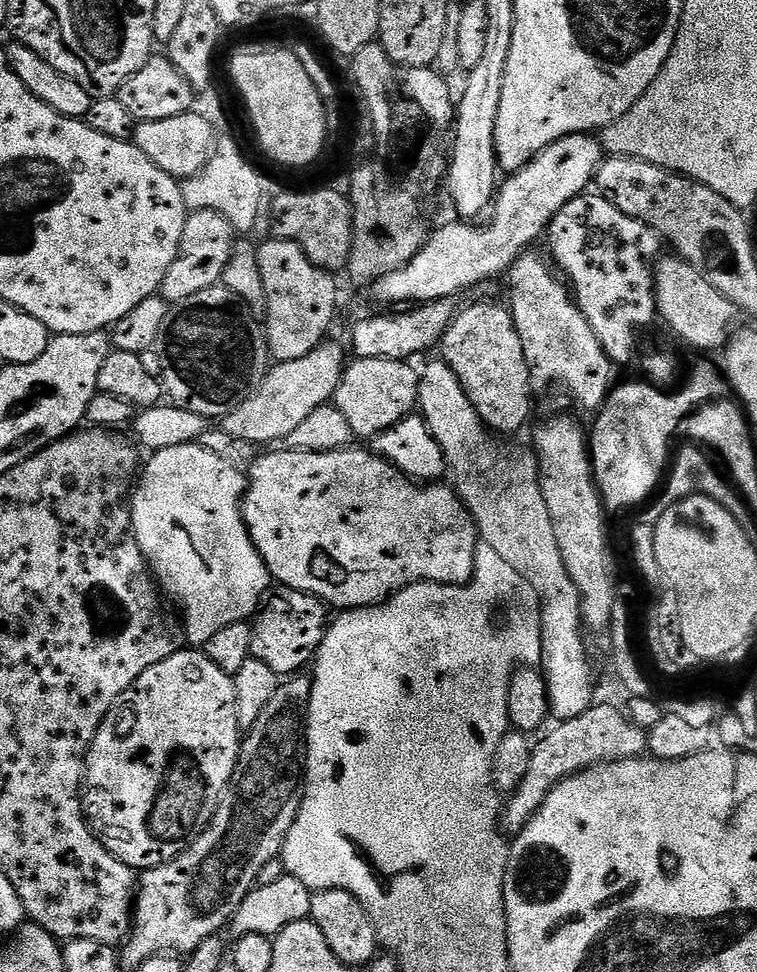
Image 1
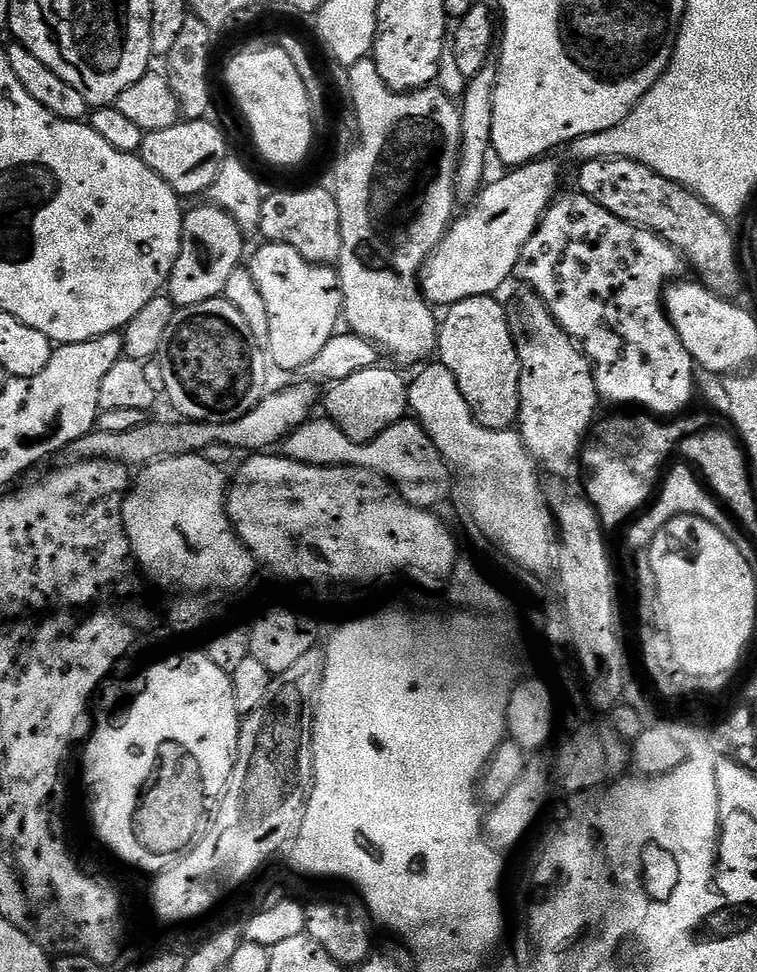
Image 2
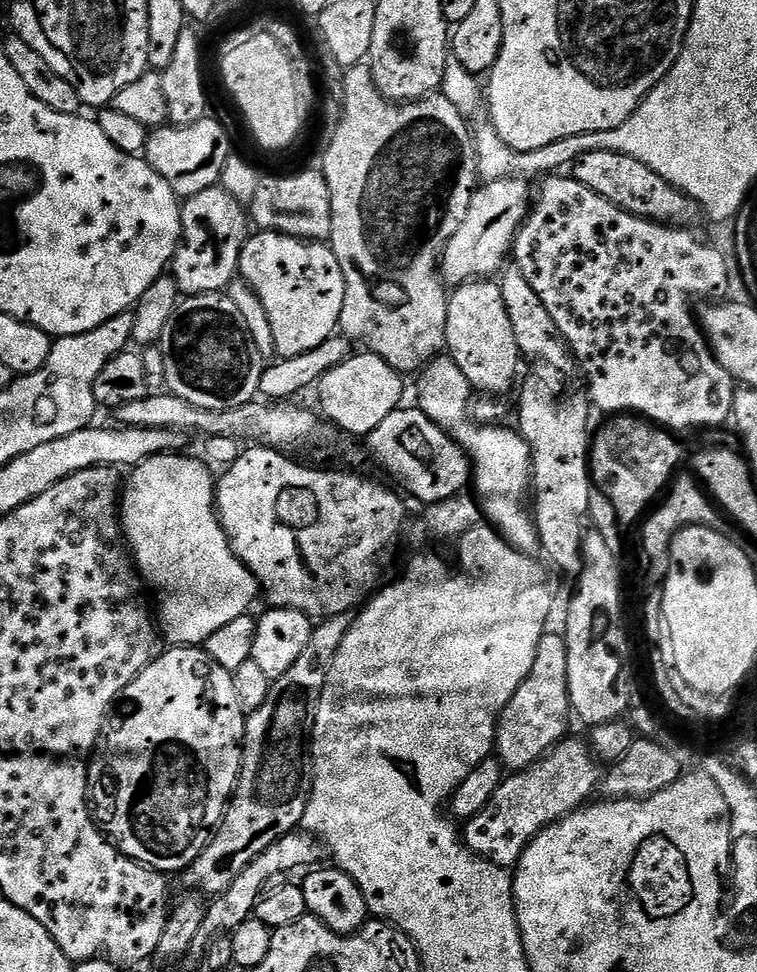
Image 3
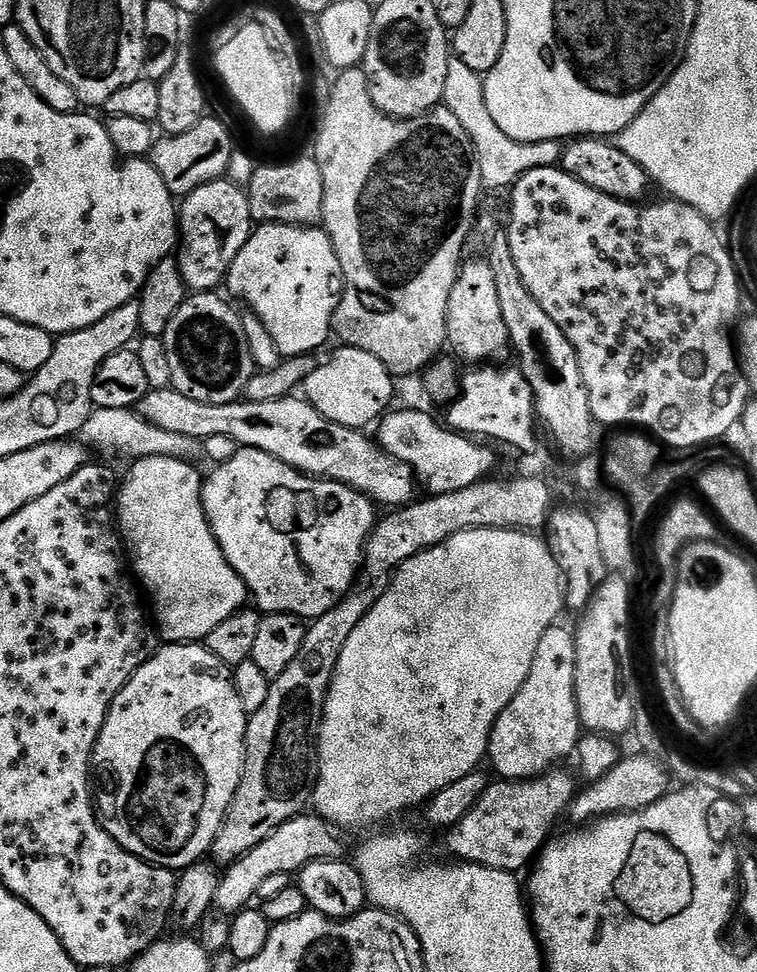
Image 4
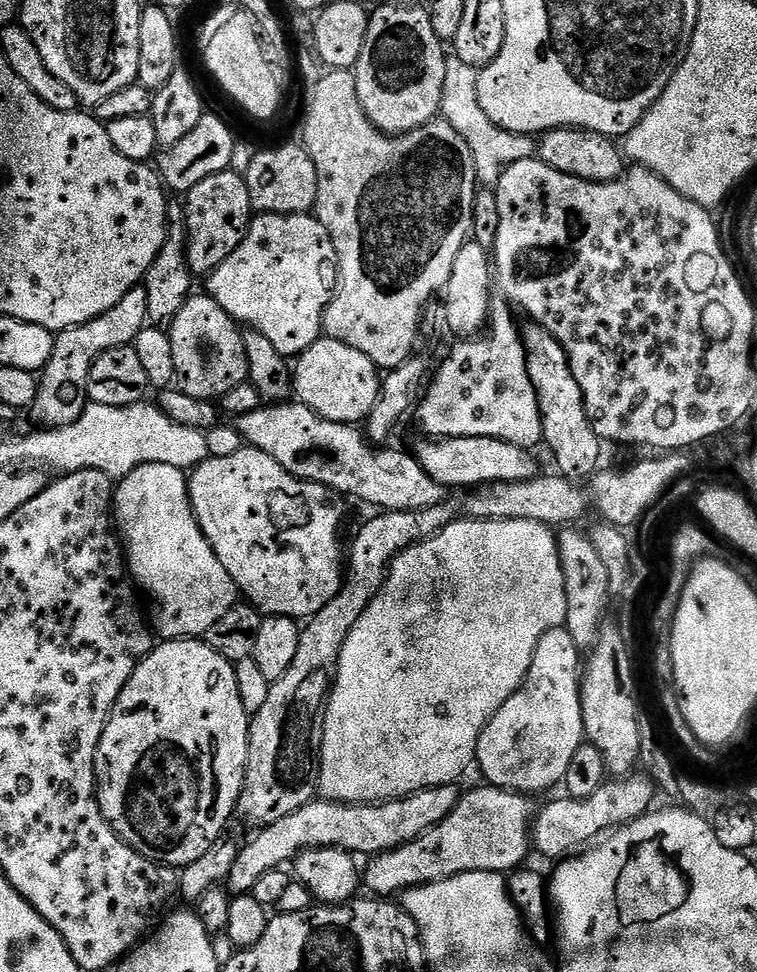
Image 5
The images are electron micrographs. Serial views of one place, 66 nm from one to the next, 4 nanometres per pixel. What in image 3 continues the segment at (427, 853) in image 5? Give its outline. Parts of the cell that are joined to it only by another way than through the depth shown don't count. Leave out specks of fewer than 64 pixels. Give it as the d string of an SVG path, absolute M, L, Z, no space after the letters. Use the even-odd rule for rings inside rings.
M565 738L559 744L555 744L546 755L538 762L531 764L530 767L521 768L505 775L498 790L494 790L494 798L490 798L490 802L486 802L482 811L463 825L464 847L474 855L489 860L491 864L496 864L500 868L515 869L516 863L522 858L528 843L544 828L548 828L564 816L569 816L576 809L585 807L599 789L601 779L602 764L593 756L591 747L585 741L583 744L580 740Z

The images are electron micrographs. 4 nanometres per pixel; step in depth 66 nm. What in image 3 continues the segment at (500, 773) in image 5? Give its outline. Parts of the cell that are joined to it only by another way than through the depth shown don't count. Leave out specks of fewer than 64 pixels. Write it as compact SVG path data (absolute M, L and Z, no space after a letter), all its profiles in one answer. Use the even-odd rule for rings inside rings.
M563 662L556 664L537 663L534 669L533 686L521 686L510 698L508 705L502 710L500 721L496 723L495 755L508 770L528 768L538 762L555 744L565 739L570 721L568 706L568 683L566 682L566 666Z

